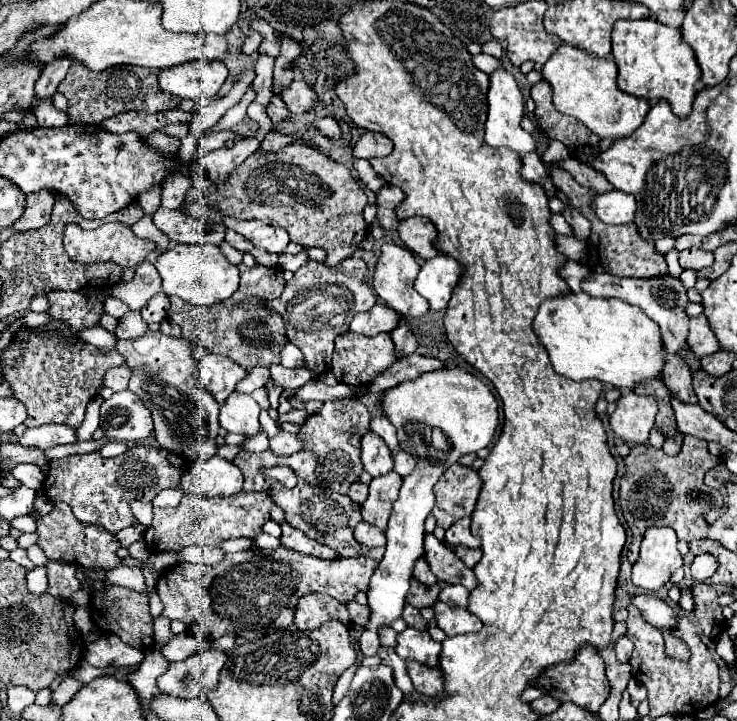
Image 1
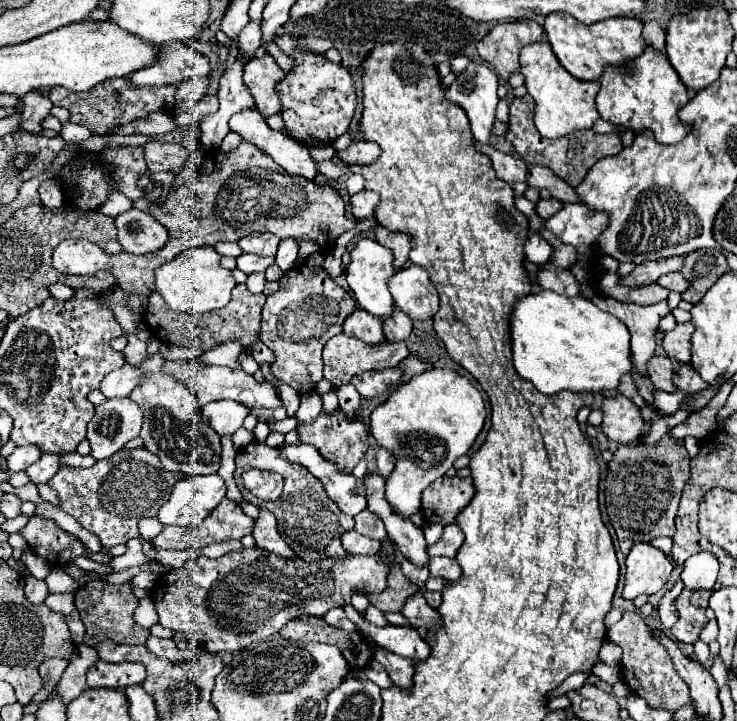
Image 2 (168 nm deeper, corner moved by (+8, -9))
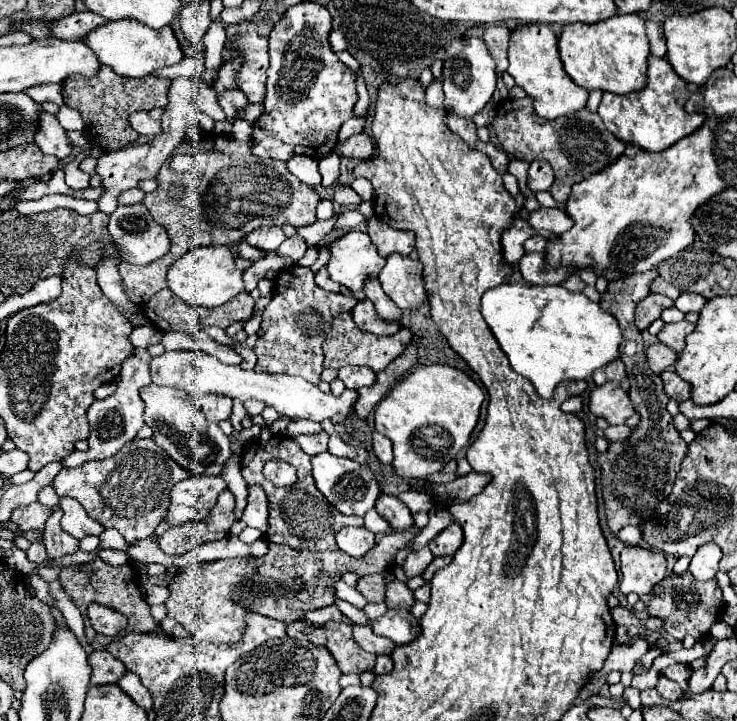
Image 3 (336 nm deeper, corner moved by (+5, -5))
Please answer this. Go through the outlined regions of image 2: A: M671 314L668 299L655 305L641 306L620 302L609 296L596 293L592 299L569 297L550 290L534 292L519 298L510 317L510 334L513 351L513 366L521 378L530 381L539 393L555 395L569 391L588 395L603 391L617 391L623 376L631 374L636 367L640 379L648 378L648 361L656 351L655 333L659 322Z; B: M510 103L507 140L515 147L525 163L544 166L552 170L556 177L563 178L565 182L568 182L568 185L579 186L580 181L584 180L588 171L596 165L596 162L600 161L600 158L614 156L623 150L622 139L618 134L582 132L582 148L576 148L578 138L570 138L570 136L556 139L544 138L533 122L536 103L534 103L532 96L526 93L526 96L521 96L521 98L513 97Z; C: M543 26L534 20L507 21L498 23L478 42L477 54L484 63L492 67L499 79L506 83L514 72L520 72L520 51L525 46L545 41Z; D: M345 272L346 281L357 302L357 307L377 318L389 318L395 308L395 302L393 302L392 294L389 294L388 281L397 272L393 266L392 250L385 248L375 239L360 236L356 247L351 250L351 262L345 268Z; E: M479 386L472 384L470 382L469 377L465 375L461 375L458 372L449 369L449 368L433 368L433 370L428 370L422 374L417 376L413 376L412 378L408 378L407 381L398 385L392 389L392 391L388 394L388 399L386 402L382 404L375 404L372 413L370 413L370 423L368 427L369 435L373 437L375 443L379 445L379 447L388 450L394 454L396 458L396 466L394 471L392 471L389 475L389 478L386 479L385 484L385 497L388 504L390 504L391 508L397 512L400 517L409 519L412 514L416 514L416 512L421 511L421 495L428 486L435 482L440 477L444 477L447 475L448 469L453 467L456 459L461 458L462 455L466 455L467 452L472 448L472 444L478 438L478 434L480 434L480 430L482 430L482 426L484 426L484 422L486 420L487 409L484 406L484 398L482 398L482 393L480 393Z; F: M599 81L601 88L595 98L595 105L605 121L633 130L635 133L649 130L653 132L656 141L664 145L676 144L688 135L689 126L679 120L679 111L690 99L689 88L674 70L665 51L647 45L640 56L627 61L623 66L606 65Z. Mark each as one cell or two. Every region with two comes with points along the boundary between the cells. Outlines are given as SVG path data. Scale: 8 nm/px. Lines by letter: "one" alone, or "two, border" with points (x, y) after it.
A: two, border (590, 300), (601, 309), (615, 315), (627, 328), (630, 335), (630, 352), (633, 366)
B: one
C: one
D: one
E: one
F: one

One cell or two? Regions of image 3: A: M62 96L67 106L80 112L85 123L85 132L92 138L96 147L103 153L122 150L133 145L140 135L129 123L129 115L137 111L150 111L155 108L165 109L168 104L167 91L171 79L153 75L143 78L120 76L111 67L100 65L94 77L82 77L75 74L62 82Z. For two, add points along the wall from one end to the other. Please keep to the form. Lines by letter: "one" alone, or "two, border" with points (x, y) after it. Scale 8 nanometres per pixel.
A: one

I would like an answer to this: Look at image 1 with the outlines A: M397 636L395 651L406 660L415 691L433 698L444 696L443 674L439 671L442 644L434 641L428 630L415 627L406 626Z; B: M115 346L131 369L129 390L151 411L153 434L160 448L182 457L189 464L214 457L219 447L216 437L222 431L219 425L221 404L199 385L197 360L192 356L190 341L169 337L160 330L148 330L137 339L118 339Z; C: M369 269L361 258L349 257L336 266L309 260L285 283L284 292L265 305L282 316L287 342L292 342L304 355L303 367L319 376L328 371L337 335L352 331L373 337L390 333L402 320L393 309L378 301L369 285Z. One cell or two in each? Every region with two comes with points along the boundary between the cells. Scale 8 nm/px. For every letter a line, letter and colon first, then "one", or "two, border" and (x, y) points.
A: two, border (406, 660), (413, 659), (422, 664), (438, 667)
B: one
C: two, border (377, 300), (368, 310), (360, 311), (349, 322), (349, 329)

